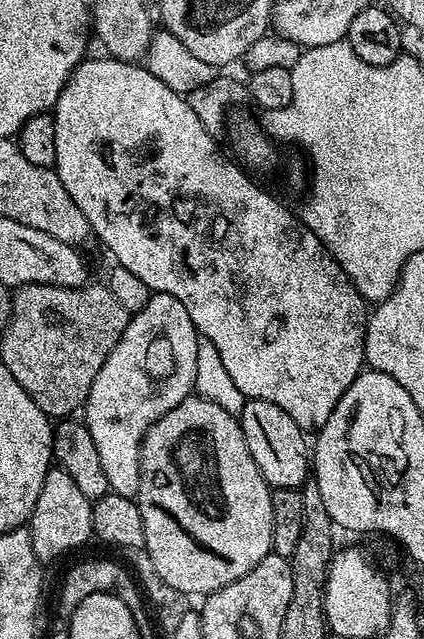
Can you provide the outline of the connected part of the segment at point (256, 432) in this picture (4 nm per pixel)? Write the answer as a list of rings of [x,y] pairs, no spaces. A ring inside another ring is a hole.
[[[246,399],[239,417],[243,438],[247,438],[247,450],[251,450],[251,458],[255,458],[255,466],[259,466],[259,474],[268,482],[270,489],[300,489],[311,476],[311,444],[305,441],[306,429],[300,428],[275,402]]]

